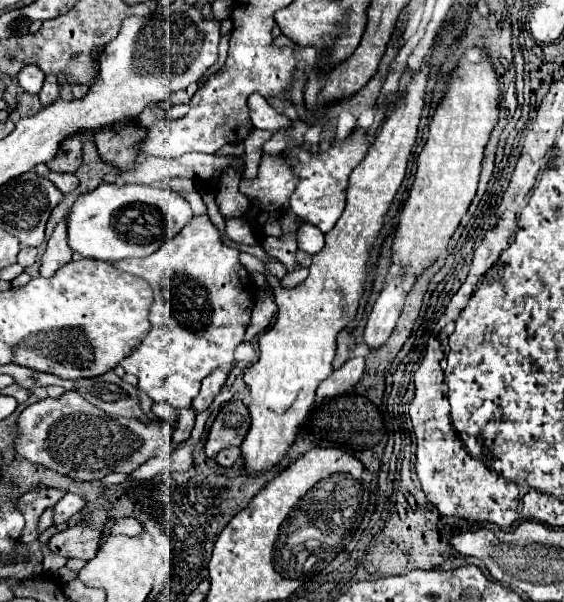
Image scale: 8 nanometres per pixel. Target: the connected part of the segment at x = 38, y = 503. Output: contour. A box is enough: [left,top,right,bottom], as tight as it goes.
[20,487,64,541]

